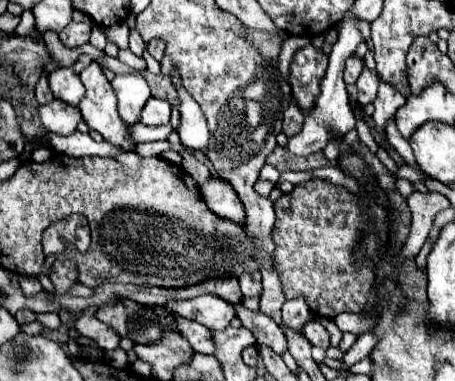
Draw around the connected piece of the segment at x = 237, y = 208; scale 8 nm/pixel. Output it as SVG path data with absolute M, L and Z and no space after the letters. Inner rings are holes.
M212 179L208 185L204 185L200 189L202 189L202 197L204 197L208 209L214 211L214 215L244 227L246 211L242 207L242 201L238 199L238 195L234 195L234 189L228 183Z

